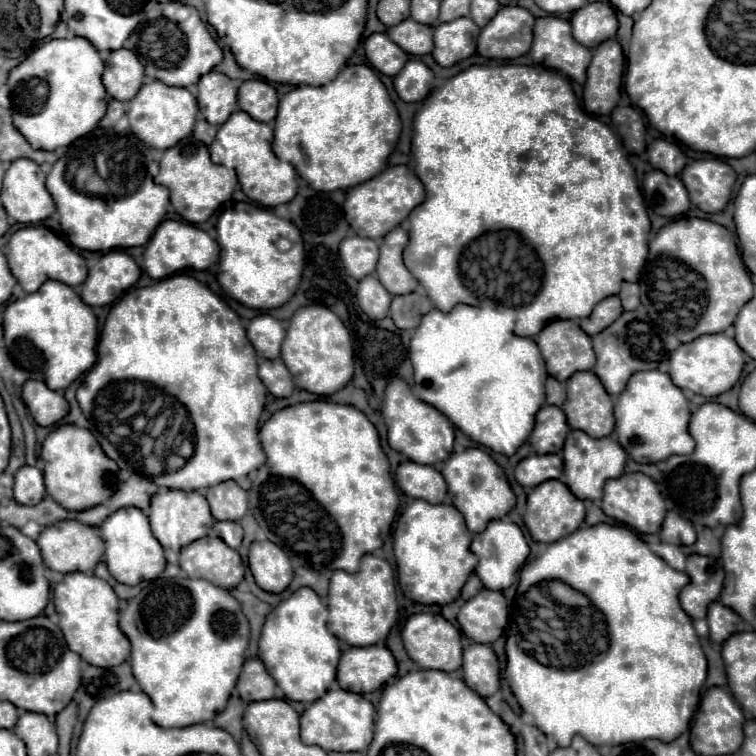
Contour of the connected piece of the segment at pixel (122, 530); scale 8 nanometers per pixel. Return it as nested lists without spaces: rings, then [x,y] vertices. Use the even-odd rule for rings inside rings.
[[[121,508],[113,512],[101,524],[101,538],[105,542],[105,564],[117,582],[135,586],[143,580],[155,580],[163,572],[165,568],[163,548],[151,534],[149,520],[139,508]]]

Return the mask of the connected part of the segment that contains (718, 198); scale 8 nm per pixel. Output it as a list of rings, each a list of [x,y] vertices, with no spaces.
[[[717,158],[695,160],[681,172],[689,200],[707,214],[721,212],[727,206],[735,180],[735,170]]]

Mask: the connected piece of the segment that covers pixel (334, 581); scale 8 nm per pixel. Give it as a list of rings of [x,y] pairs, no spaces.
[[[365,554],[361,570],[355,574],[335,570],[329,584],[329,630],[349,646],[373,646],[387,638],[391,626],[398,618],[396,578],[387,560],[373,554]]]

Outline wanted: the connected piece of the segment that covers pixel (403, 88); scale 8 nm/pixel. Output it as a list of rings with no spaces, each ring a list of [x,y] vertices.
[[[409,60],[403,70],[393,78],[393,86],[401,100],[419,102],[429,94],[433,72],[419,60]]]

